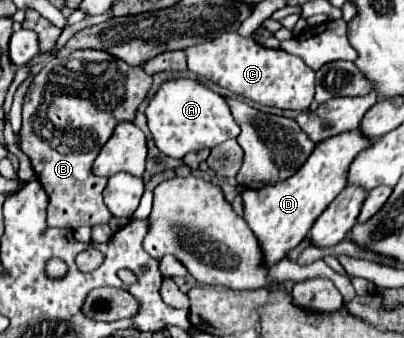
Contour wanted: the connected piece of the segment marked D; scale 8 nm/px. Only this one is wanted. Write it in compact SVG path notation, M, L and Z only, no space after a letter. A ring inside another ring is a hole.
M361 129L339 133L317 143L305 165L293 177L277 185L269 185L263 189L247 189L243 193L245 221L259 239L267 265L273 265L283 259L289 249L297 247L307 237L315 219L345 189L351 161L359 155L359 151L365 151L369 145L371 139L365 137Z

